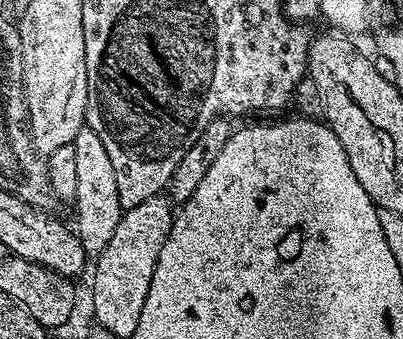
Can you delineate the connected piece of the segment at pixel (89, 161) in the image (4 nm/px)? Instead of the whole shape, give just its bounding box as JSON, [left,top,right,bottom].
[72,127,123,255]

